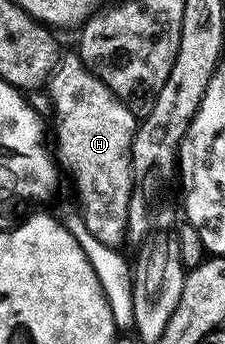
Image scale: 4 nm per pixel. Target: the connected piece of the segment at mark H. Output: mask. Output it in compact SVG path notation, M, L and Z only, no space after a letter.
M78 54L72 56L64 55L59 63L55 65L55 71L51 74L49 81L49 93L54 108L53 123L55 122L55 144L53 140L53 155L57 161L58 167L65 175L71 179L71 184L75 187L75 196L79 199L77 205L78 211L83 217L85 226L89 226L89 234L93 234L93 238L97 238L97 242L105 242L105 246L110 248L119 248L127 238L127 223L129 222L129 198L131 191L135 188L135 174L131 166L131 147L133 146L133 138L135 137L135 129L137 127L137 117L123 105L119 99L113 94L113 90L109 90L109 86L105 86L105 82L95 75L86 64L83 63L82 57Z

